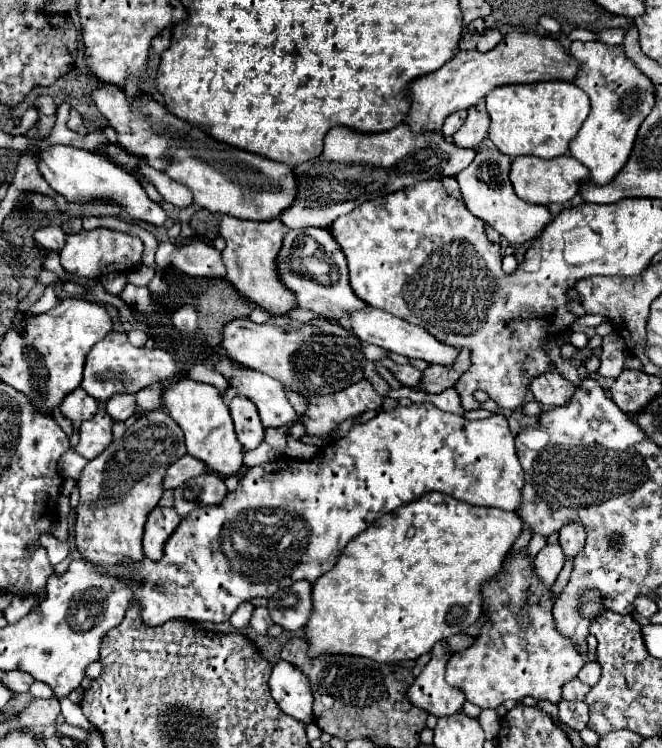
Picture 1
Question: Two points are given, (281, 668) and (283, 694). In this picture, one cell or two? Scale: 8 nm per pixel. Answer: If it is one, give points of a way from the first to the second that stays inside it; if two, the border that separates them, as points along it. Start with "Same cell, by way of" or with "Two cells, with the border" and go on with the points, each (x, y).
Same cell, by way of (278, 690)

